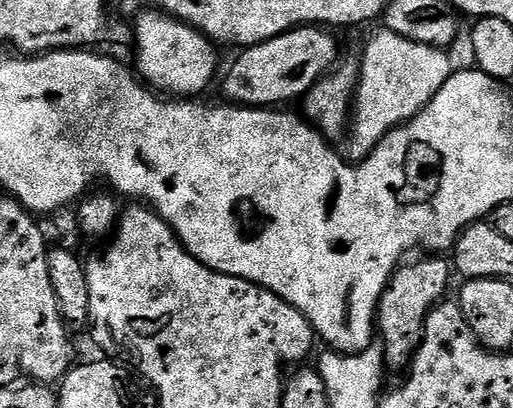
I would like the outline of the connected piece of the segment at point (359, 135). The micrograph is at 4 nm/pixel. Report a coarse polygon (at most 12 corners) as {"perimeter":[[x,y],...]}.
{"perimeter":[[380,27],[359,64],[350,159],[414,118],[451,74],[444,49]]}

